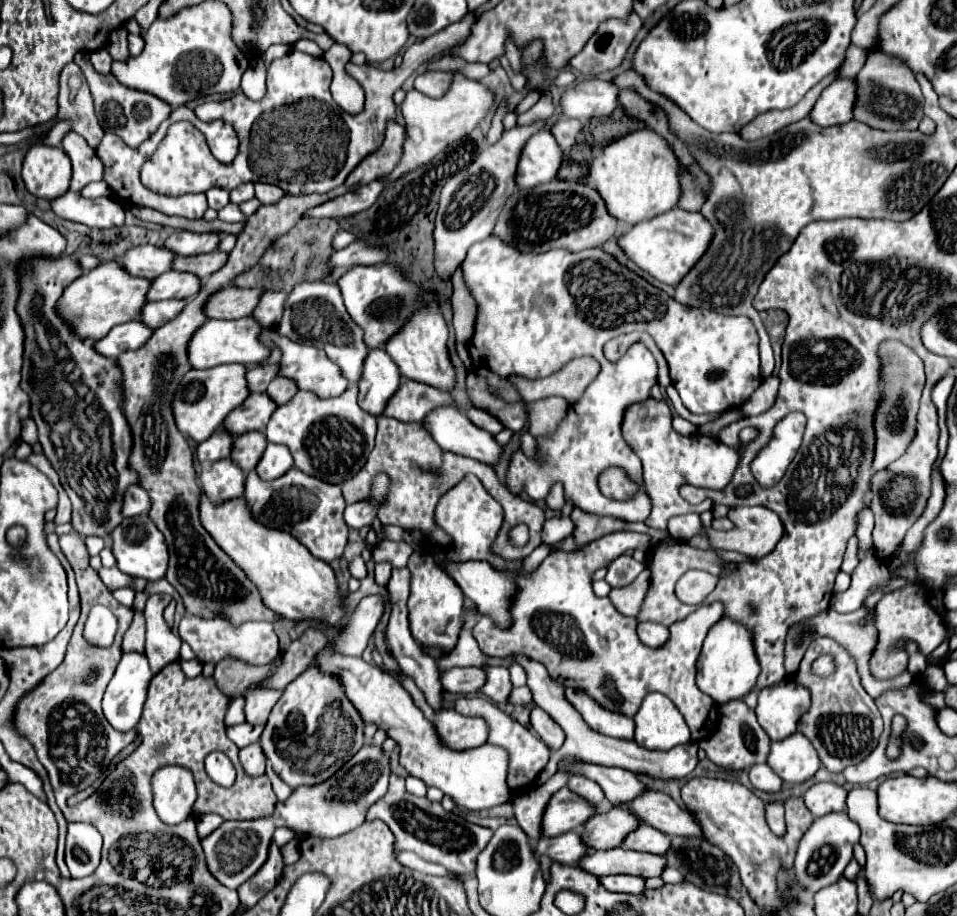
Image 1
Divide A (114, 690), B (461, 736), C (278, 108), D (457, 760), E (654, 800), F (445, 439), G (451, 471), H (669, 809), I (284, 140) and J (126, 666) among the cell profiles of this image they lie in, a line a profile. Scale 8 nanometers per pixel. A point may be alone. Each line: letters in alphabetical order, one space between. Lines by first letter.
A J
B
C I
D
E H
F
G

